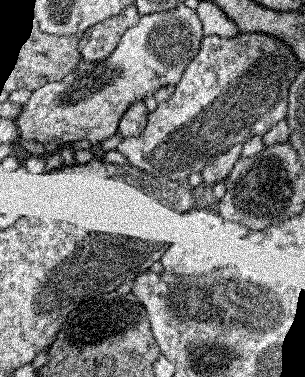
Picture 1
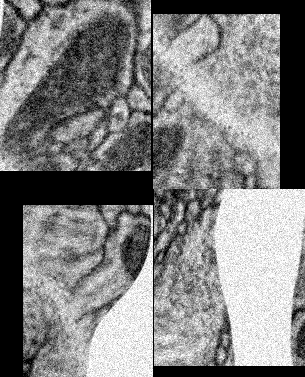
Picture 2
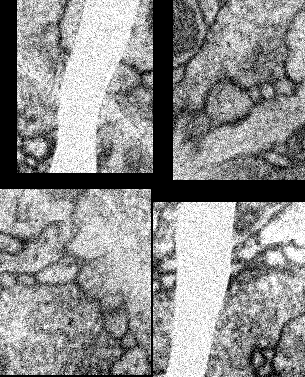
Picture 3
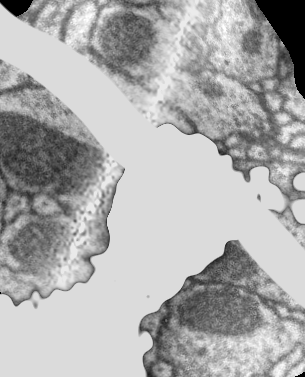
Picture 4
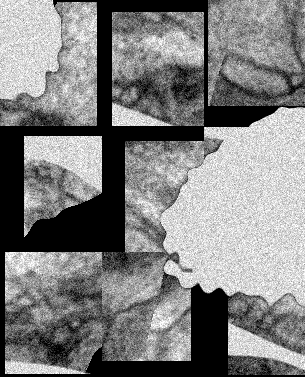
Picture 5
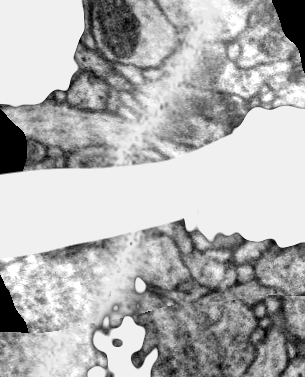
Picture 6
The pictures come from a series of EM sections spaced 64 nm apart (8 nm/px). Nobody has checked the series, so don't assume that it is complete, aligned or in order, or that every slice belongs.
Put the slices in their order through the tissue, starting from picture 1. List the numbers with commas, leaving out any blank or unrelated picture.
1, 4, 2, 5, 3, 6

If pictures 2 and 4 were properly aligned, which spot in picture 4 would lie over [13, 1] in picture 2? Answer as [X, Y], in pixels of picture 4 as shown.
[83, 24]

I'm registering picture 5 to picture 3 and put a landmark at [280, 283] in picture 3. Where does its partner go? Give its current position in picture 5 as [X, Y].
[62, 266]

